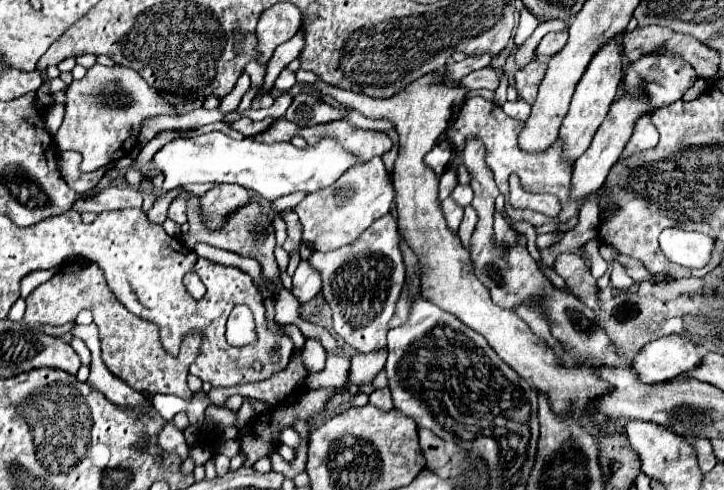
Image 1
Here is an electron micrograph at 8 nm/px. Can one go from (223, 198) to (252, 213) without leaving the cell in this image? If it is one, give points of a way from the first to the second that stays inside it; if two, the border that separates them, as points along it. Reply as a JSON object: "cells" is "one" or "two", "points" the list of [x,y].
{"cells":"two","points":[[199,197],[200,211],[203,213],[205,226],[213,230],[220,230],[230,215],[244,208],[249,202]]}

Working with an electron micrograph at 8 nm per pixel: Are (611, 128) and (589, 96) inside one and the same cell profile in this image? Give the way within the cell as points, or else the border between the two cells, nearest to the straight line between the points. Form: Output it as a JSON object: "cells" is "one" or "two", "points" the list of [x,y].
{"cells":"two","points":[[573,164],[576,162],[576,159],[579,159],[588,150],[596,131],[604,122],[612,103],[615,101]]}

